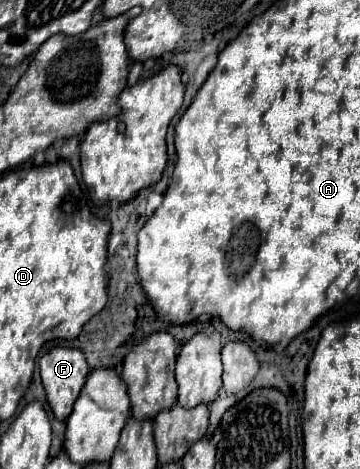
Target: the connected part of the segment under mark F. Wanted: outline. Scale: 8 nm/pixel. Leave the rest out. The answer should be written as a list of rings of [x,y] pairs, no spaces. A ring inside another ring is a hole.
[[[53,347],[45,357],[41,357],[39,369],[45,387],[45,399],[55,419],[65,421],[71,415],[73,403],[77,401],[89,375],[85,355],[79,349]]]

